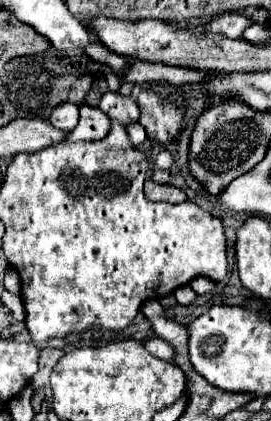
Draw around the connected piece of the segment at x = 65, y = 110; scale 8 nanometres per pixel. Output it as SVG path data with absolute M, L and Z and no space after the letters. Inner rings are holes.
M71 102L61 104L61 106L57 106L57 108L51 112L49 122L51 122L57 130L71 132L71 130L77 126L77 122L79 122L79 108L77 108L75 104L71 104Z

